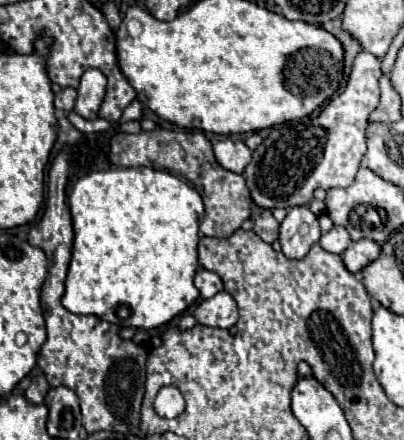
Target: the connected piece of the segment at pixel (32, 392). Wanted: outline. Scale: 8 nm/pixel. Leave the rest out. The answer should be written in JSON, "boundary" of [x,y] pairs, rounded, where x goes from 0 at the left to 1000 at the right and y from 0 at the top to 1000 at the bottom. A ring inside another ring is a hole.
{"boundary":[[[89,848],[79,861],[74,861],[74,875],[69,884],[59,889],[59,902],[74,911],[74,916],[89,916],[89,920],[104,920],[109,916],[109,898],[119,893],[124,875],[114,866],[114,857],[104,848]]]}

